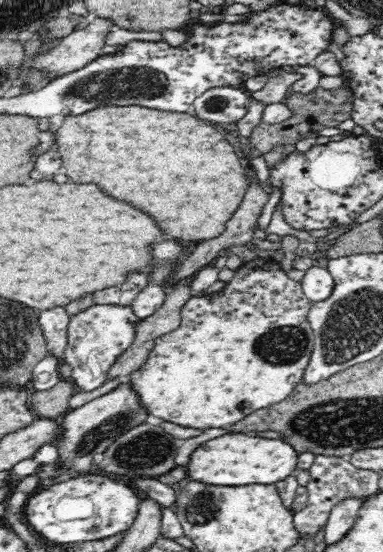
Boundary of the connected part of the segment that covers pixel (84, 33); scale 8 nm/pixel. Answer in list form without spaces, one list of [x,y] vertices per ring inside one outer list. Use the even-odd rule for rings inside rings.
[[[93,16],[86,28],[81,28],[51,44],[51,49],[33,60],[33,68],[53,76],[62,76],[86,66],[102,55],[104,38],[115,24],[109,18]]]

